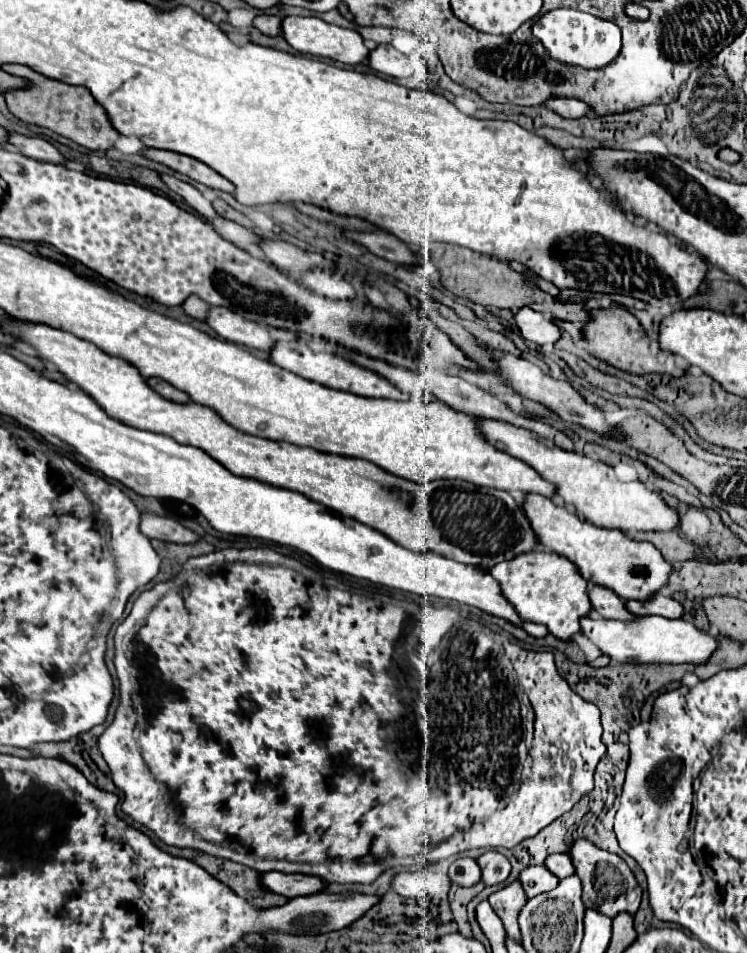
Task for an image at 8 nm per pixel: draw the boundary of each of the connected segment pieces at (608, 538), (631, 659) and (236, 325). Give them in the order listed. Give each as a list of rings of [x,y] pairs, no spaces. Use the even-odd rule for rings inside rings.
[[[529,494],[523,510],[541,538],[541,544],[555,550],[559,556],[569,558],[581,570],[581,576],[589,584],[597,584],[613,590],[621,600],[649,600],[663,586],[667,586],[669,576],[673,574],[673,564],[665,562],[661,552],[649,542],[635,542],[623,532],[597,528],[579,516],[571,514],[563,506],[555,506],[551,498]]]
[[[587,616],[581,620],[581,630],[603,654],[621,664],[705,664],[719,646],[717,636],[695,628],[691,622],[661,616],[641,616],[633,622]]]
[[[211,308],[207,316],[207,324],[223,338],[235,344],[243,344],[255,350],[271,350],[275,340],[269,336],[267,326],[249,322],[241,318],[237,312],[229,312],[227,308]]]

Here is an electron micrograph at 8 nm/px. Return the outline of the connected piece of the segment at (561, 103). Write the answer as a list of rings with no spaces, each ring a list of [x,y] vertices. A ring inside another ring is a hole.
[[[555,98],[555,100],[545,102],[545,106],[563,118],[581,118],[581,116],[587,116],[591,112],[589,104],[585,104],[577,98]]]

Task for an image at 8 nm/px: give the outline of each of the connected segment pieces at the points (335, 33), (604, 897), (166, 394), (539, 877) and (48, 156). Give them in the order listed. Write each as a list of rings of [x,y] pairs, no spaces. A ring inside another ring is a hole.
[[[287,16],[283,20],[283,38],[297,50],[303,54],[311,54],[317,58],[331,58],[349,66],[359,64],[361,60],[367,58],[369,50],[363,44],[363,38],[359,36],[359,32],[349,30],[349,28],[341,28],[341,26],[333,26],[329,22],[323,22],[321,18],[303,18],[303,16]]]
[[[585,838],[573,842],[569,856],[575,864],[575,874],[583,882],[583,902],[587,908],[593,906],[603,914],[607,914],[609,918],[615,918],[619,912],[629,912],[629,914],[637,912],[641,902],[641,888],[625,860],[621,860],[617,854],[597,848],[593,842]]]
[[[149,378],[147,380],[147,384],[159,394],[159,396],[163,396],[163,398],[167,398],[167,400],[171,400],[171,402],[177,402],[177,404],[187,404],[191,398],[185,394],[185,392],[181,392],[181,390],[177,390],[175,386],[171,386],[171,384],[167,384],[165,380],[159,380],[159,378]]]
[[[529,866],[521,872],[519,882],[523,884],[527,898],[533,898],[537,894],[543,894],[555,888],[559,884],[559,878],[553,876],[545,866]]]
[[[9,132],[9,144],[15,146],[25,156],[65,164],[65,158],[59,154],[59,150],[43,138],[31,138],[31,136],[23,136],[19,132]]]

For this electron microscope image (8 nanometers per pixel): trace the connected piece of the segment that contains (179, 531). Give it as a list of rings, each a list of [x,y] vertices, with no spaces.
[[[149,512],[141,514],[139,530],[151,540],[157,538],[157,540],[175,542],[175,544],[191,544],[191,542],[199,540],[199,536],[195,532],[181,526],[177,520],[161,518],[161,516],[155,516],[155,514],[149,514]]]

